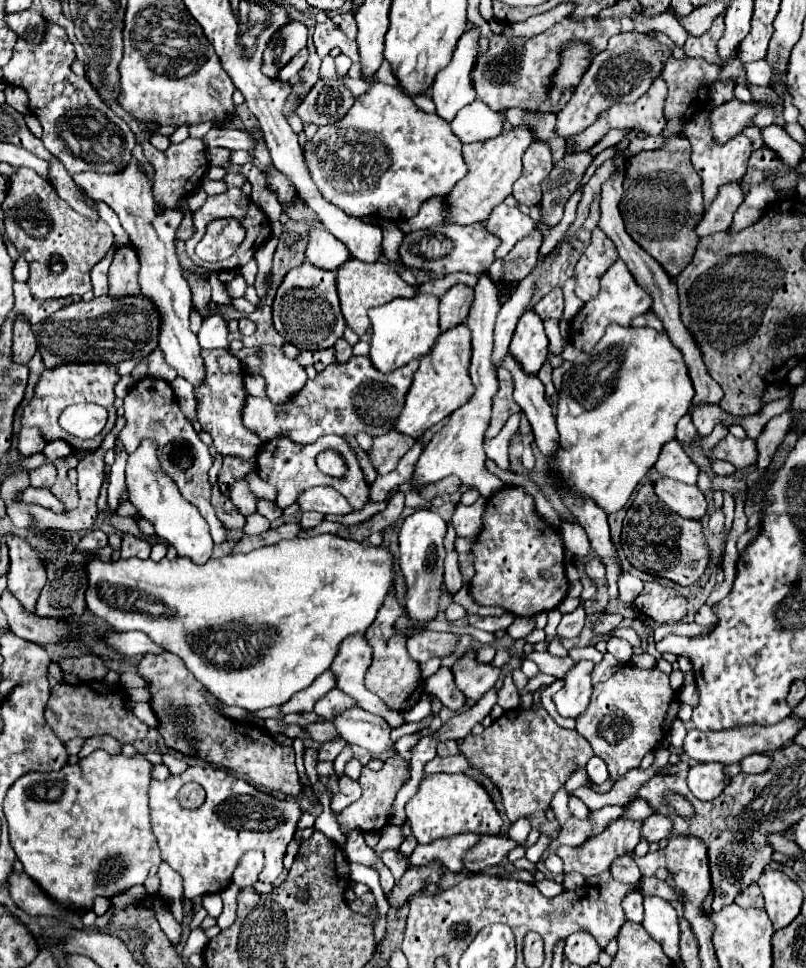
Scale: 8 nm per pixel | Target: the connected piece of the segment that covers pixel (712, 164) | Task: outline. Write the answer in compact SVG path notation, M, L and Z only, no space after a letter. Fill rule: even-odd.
M705 114L701 116L695 116L691 118L689 122L683 124L681 132L687 136L687 140L691 142L691 162L694 169L699 172L703 184L703 200L705 200L705 208L709 208L709 204L713 202L713 198L717 196L719 188L725 186L725 184L731 184L731 182L741 182L743 176L745 176L745 168L747 168L747 160L751 156L751 142L747 136L743 134L737 134L735 138L731 138L727 144L719 146L713 136L711 136L711 130L709 130L709 120Z

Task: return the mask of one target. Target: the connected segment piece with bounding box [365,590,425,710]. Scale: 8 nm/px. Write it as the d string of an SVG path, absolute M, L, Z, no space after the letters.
M395 590L389 592L389 596L385 598L383 608L377 614L377 620L369 626L369 632L365 632L367 642L373 648L373 662L367 670L365 676L365 686L377 694L391 710L407 710L411 706L415 706L419 702L419 698L425 692L425 682L421 678L419 672L419 664L415 660L411 660L411 656L407 654L405 648L405 638L401 632L393 630L393 622L403 616L403 608L395 598Z

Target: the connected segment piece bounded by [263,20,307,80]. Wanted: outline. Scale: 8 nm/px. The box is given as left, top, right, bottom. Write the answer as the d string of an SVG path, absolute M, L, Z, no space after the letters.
M289 22L269 40L263 54L263 74L279 80L277 70L281 70L289 60L307 44L307 26L301 22Z

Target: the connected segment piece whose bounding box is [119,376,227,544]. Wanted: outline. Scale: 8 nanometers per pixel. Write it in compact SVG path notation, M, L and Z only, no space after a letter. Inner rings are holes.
M151 376L141 380L139 386L131 388L127 398L125 398L125 420L127 420L127 424L121 430L119 438L123 440L127 452L133 452L135 446L143 438L155 440L159 444L157 454L159 454L161 468L177 482L183 498L199 508L201 516L209 524L209 532L211 532L213 542L215 544L225 542L227 540L227 528L223 528L223 524L215 516L213 506L209 504L211 486L207 480L207 472L213 466L213 456L209 454L209 448L201 442L193 424L183 416L179 404L175 402L175 394L173 394L171 386L165 380L151 378Z

